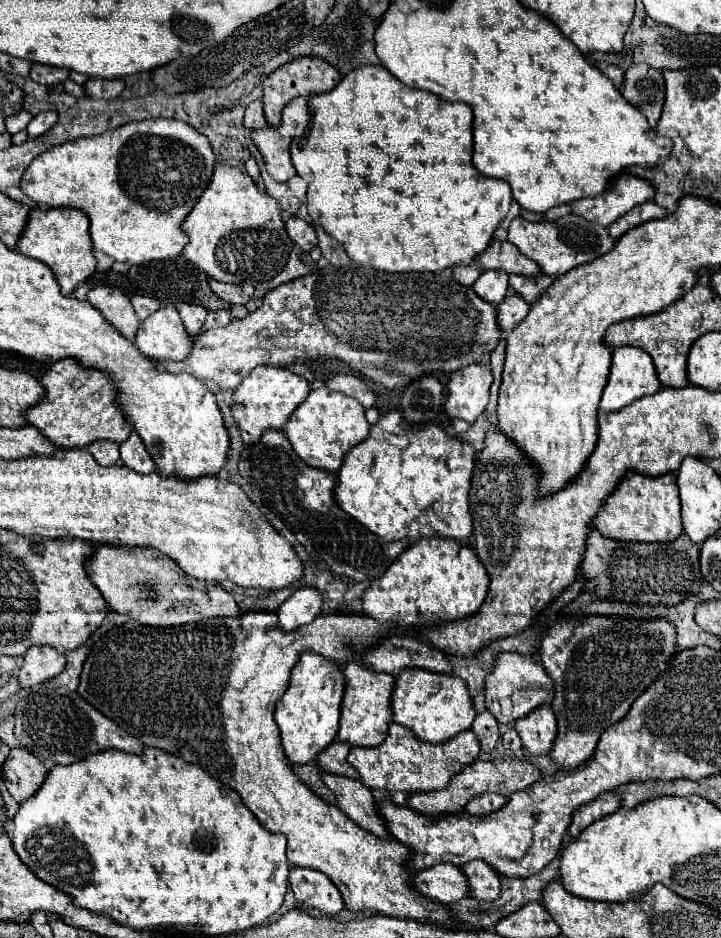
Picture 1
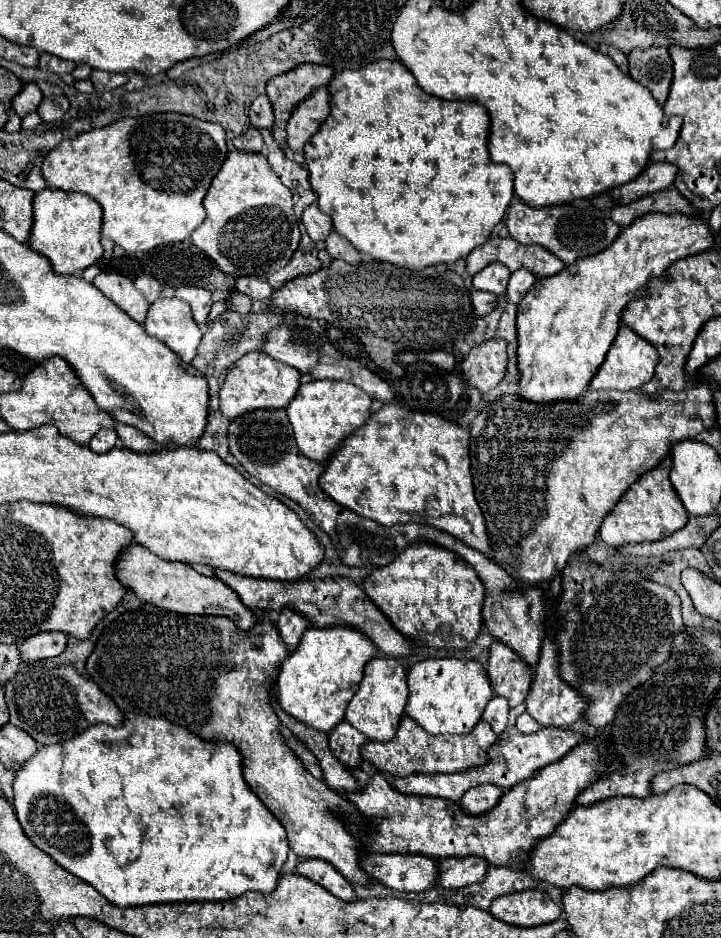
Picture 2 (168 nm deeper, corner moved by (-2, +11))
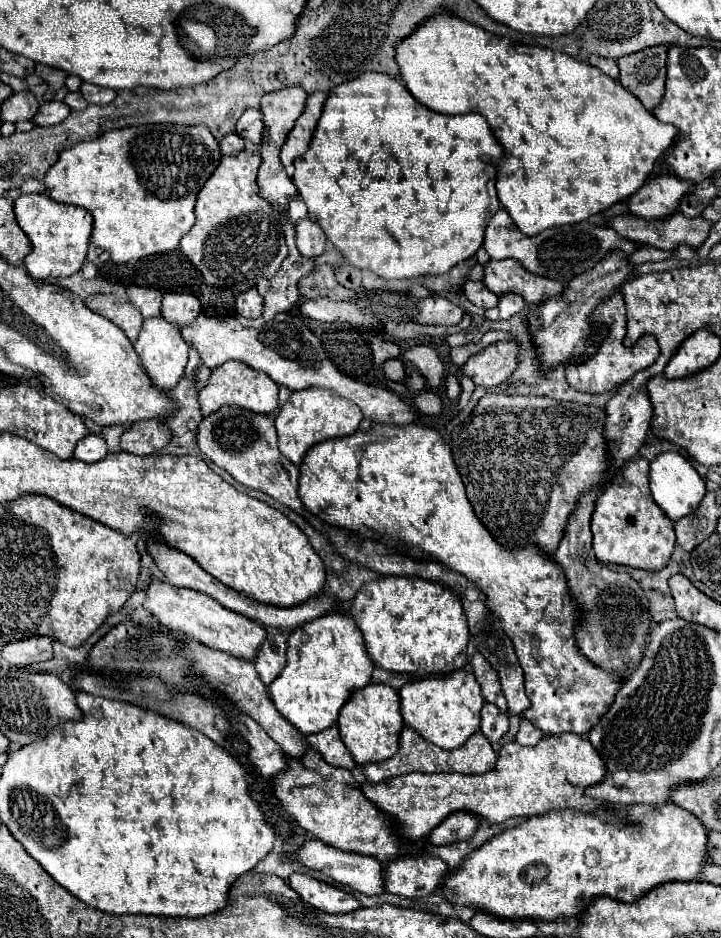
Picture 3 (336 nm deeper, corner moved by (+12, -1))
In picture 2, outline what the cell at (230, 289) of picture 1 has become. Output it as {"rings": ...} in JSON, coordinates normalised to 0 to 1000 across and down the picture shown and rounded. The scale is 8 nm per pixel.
{"rings":[[[354,294],[329,296],[327,308],[348,319],[358,320],[373,319],[380,310],[372,301],[366,301],[366,299],[361,299]]]}

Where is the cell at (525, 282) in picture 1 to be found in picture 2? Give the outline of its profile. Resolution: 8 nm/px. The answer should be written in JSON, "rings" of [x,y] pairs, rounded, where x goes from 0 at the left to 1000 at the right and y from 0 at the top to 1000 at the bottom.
{"rings":[[[721,286],[721,288],[710,290],[707,301],[705,301],[705,318],[713,324],[718,324],[730,316],[730,311],[738,307],[741,299],[743,299],[743,294],[732,286]]]}

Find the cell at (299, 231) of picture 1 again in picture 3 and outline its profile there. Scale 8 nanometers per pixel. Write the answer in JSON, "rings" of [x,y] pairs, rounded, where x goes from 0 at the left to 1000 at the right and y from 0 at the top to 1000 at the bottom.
{"rings":[[[430,232],[413,235],[413,239],[411,239],[411,260],[413,260],[413,267],[422,273],[427,273],[427,275],[444,273],[452,264],[452,252],[449,252],[447,243],[441,241],[441,237],[436,237]]]}

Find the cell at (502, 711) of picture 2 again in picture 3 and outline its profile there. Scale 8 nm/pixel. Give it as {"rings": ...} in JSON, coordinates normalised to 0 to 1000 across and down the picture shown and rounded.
{"rings":[[[674,748],[671,755],[669,755],[669,774],[666,774],[666,778],[682,793],[688,793],[705,780],[705,763],[699,759],[693,759],[691,753]]]}

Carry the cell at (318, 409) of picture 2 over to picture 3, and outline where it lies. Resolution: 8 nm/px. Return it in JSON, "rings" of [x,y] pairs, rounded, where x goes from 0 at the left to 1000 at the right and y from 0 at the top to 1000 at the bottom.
{"rings":[[[424,414],[424,416],[413,416],[405,418],[402,424],[394,429],[394,433],[388,435],[388,441],[383,446],[383,458],[386,458],[386,478],[388,482],[405,493],[405,495],[416,495],[422,484],[441,471],[455,469],[455,467],[466,467],[466,465],[483,465],[488,461],[497,458],[497,452],[502,450],[502,439],[499,435],[463,420],[460,416],[452,414]]]}

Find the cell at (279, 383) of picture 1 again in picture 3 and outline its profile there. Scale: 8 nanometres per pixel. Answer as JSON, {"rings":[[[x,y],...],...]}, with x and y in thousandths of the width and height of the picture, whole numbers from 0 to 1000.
{"rings":[[[319,384],[294,394],[288,409],[275,418],[275,429],[283,443],[294,441],[311,431],[330,431],[336,435],[352,437],[355,441],[374,441],[386,433],[386,409],[369,397],[347,394],[347,390],[330,384]]]}

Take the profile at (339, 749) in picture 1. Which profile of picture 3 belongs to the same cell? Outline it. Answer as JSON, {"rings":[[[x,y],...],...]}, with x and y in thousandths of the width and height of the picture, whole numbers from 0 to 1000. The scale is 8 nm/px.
{"rings":[[[458,774],[447,780],[438,780],[438,783],[430,783],[424,785],[424,791],[441,800],[447,804],[447,808],[458,814],[458,817],[466,817],[466,819],[494,819],[494,812],[488,808],[488,804],[480,800],[477,791],[472,789],[472,783],[469,783],[469,774]]]}

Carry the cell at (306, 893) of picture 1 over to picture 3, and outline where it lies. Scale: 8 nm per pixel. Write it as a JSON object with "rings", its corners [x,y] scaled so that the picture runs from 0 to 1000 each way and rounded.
{"rings":[[[408,930],[402,934],[402,945],[405,945],[405,949],[411,949],[416,953],[416,957],[422,962],[427,962],[430,966],[436,966],[447,972],[455,972],[455,974],[480,974],[480,972],[491,972],[499,968],[499,962],[488,953],[474,951],[427,932]]]}

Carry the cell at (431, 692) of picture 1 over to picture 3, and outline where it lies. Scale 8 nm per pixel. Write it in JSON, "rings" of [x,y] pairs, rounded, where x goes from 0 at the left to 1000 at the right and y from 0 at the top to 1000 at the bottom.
{"rings":[[[644,712],[610,723],[566,727],[555,736],[555,744],[560,772],[610,797],[638,797],[666,776],[666,757],[671,753],[671,744],[657,719]]]}

